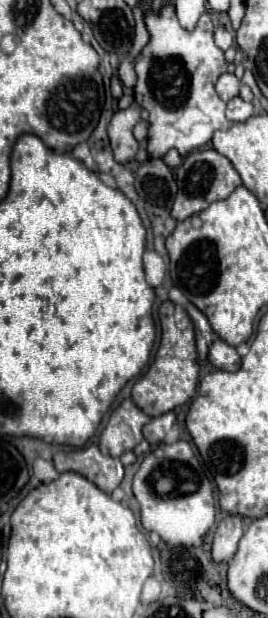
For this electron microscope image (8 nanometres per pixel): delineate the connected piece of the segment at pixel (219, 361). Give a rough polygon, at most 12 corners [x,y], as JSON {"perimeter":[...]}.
{"perimeter":[[214,340],[208,361],[218,370],[234,372],[240,356],[234,346]]}

